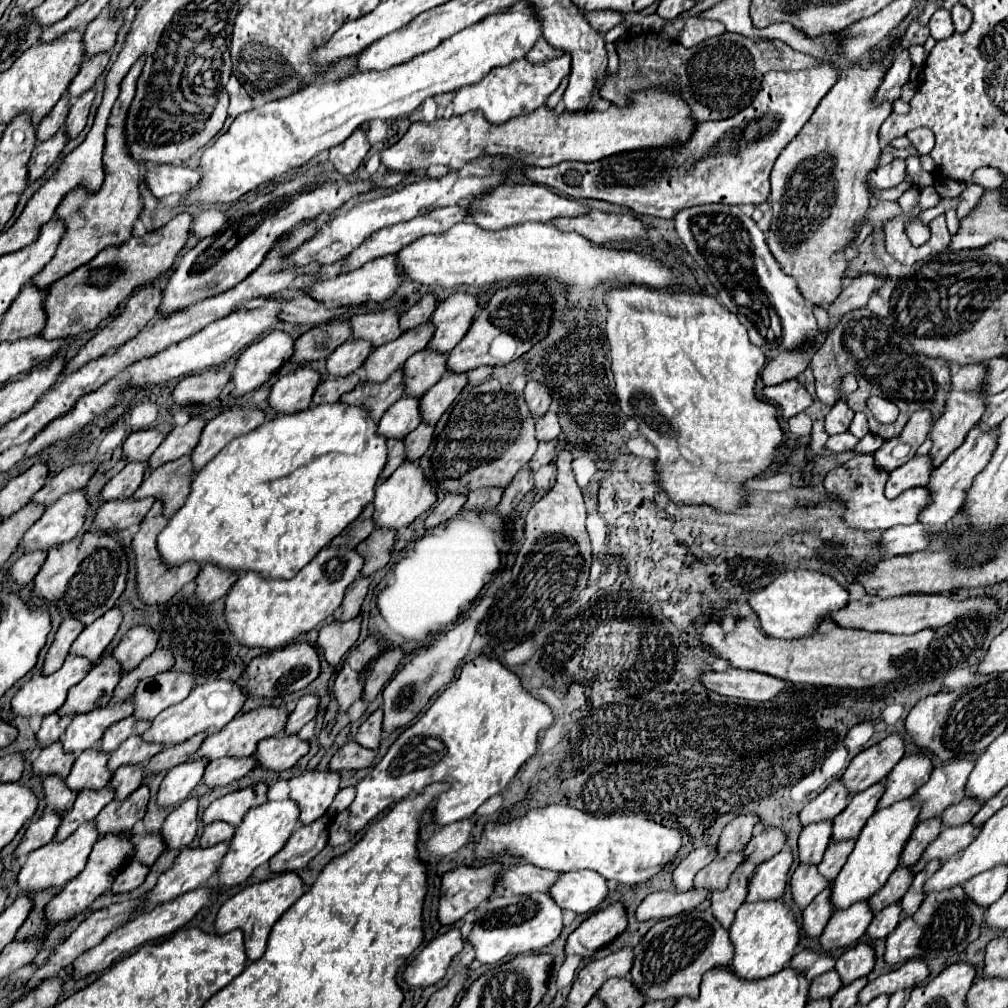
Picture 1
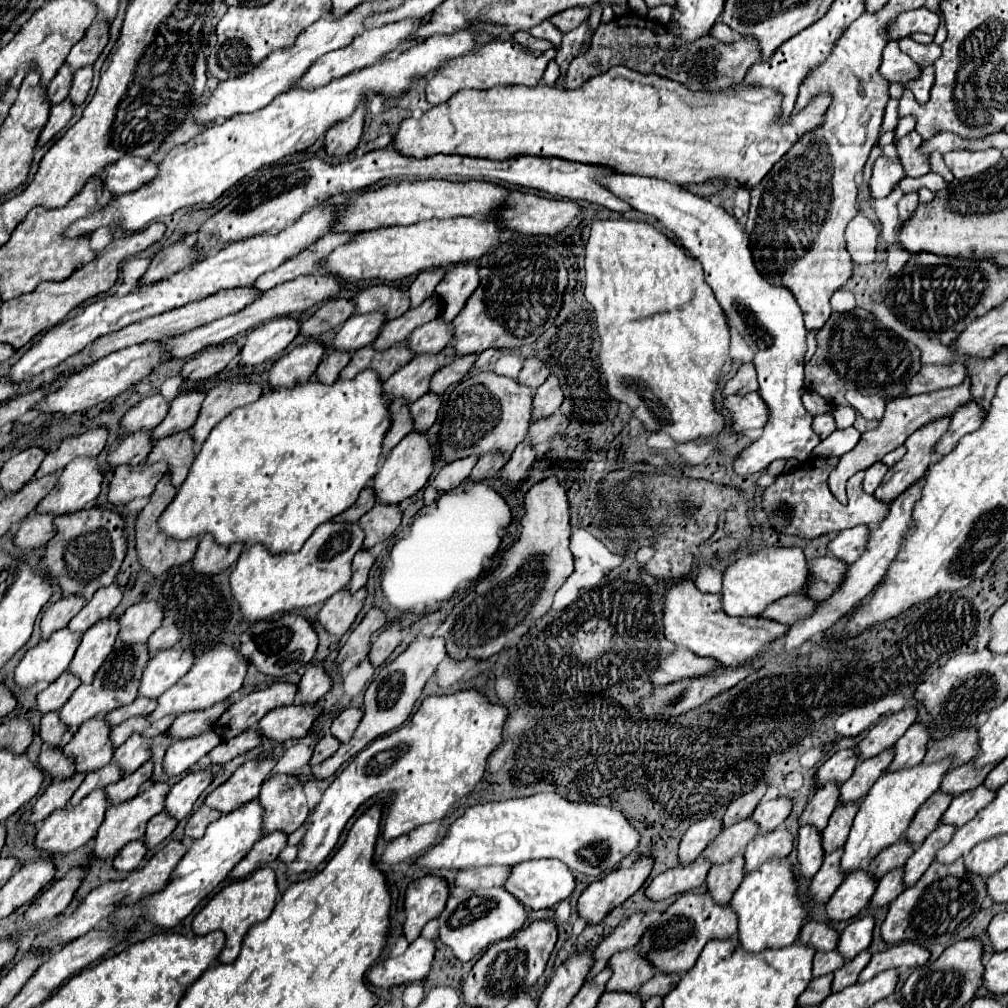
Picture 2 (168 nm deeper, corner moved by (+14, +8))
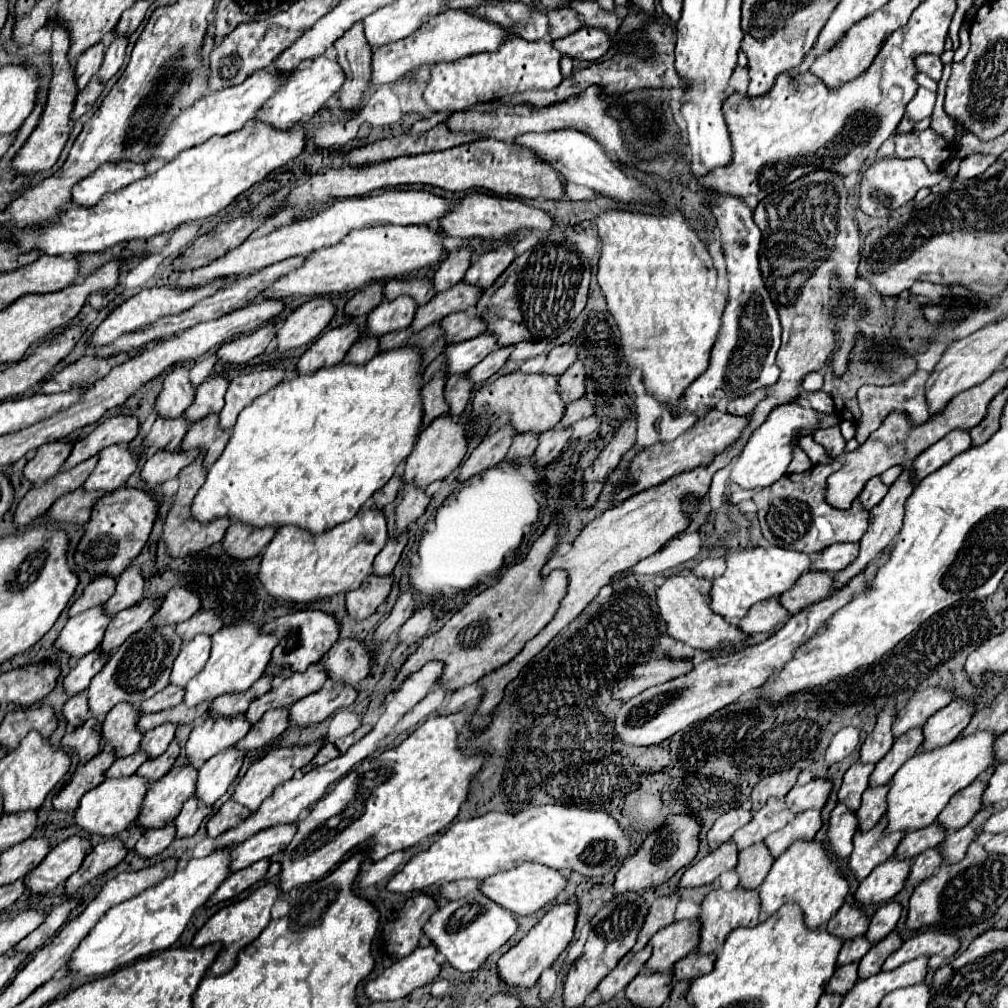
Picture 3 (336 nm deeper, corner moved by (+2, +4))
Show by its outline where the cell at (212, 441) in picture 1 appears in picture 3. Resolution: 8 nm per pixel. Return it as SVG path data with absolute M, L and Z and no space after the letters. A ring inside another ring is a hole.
M266 369L266 371L254 371L248 375L240 375L232 379L228 393L226 393L226 405L220 411L220 427L230 429L236 423L238 413L250 405L258 395L270 391L276 387L278 381L284 379L282 369Z

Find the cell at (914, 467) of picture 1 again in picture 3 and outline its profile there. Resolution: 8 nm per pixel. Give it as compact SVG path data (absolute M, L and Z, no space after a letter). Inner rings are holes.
M874 477L866 483L866 487L862 489L862 493L858 495L858 501L864 509L872 509L874 505L878 505L882 501L882 497L888 493L888 487L880 481L880 477Z

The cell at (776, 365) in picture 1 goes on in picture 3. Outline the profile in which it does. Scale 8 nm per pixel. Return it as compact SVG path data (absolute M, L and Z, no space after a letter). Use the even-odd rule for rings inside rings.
M758 389L758 391L752 391L750 395L746 395L746 397L742 397L742 399L730 401L728 407L726 407L726 413L730 413L730 415L740 415L740 417L750 415L750 413L754 411L754 407L764 399L764 393L766 393L766 389Z

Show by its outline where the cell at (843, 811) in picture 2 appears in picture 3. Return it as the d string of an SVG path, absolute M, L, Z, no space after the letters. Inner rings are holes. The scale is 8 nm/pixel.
M890 783L882 785L882 787L868 787L862 795L862 805L856 811L858 819L860 819L860 831L868 831L870 827L874 827L882 815L886 813L886 795L888 795Z

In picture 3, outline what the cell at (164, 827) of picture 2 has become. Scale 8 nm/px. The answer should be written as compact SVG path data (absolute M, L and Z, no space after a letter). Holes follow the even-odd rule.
M192 797L184 803L180 815L174 819L176 823L176 837L190 837L198 831L198 827L202 825L202 821L212 813L212 805L206 805L202 803L198 797Z

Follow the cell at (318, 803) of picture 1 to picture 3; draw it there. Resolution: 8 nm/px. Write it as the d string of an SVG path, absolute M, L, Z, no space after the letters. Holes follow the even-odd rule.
M288 823L288 825L270 827L246 839L242 845L234 847L234 851L230 853L230 873L280 853L282 847L286 847L286 843L290 843L290 839L294 837L294 831L296 831L296 825Z

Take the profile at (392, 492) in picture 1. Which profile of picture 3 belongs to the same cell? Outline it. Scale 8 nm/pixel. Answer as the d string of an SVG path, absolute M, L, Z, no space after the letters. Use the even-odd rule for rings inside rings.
M440 415L434 419L418 437L414 451L406 459L404 469L404 483L414 483L418 487L428 487L430 483L448 477L464 459L468 449L466 441L466 425L462 421L454 421L452 415Z

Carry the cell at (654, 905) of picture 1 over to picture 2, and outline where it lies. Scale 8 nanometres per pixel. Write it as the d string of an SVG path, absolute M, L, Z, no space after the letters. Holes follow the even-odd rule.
M698 857L696 863L690 863L686 867L668 869L666 873L654 877L648 883L644 895L650 901L662 901L662 899L686 893L686 891L694 891L704 885L708 869L710 869L710 861L702 857Z

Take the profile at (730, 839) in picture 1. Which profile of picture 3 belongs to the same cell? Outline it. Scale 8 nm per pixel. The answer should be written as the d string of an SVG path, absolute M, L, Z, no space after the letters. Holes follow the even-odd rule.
M790 769L790 771L780 771L764 777L752 789L752 811L758 811L760 807L764 807L768 797L786 797L788 791L794 787L798 773L800 773L798 769Z

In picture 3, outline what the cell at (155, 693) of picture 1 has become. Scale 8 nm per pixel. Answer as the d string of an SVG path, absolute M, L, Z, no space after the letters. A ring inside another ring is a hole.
M196 635L192 641L184 643L180 655L174 661L170 681L174 685L186 687L186 683L204 669L208 655L210 655L210 649L212 649L210 635Z

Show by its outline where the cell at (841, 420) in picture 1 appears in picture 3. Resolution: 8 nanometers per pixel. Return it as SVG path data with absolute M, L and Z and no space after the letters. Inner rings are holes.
M838 425L828 427L828 429L818 429L818 431L814 433L814 441L820 443L832 459L838 459L838 457L844 455L846 441L844 441L844 437L842 437Z

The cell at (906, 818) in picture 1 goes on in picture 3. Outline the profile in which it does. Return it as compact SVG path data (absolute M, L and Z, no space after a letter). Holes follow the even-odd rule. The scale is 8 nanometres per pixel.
M976 731L936 749L920 749L914 757L910 757L904 767L892 777L886 811L888 831L908 833L934 823L950 797L978 779L978 775L982 775L994 763L994 741L996 735L992 731Z

